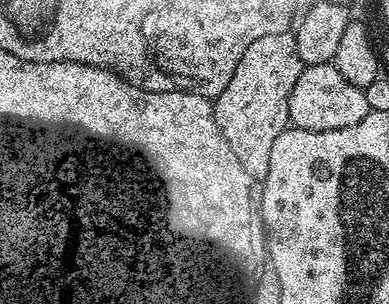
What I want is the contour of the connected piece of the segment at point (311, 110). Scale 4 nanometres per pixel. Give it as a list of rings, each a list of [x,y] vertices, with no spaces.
[[[335,64],[309,65],[297,79],[296,86],[289,95],[288,122],[296,129],[305,131],[337,131],[341,127],[353,127],[353,123],[361,123],[365,115],[371,112],[369,99],[365,99],[361,87],[353,87]]]

